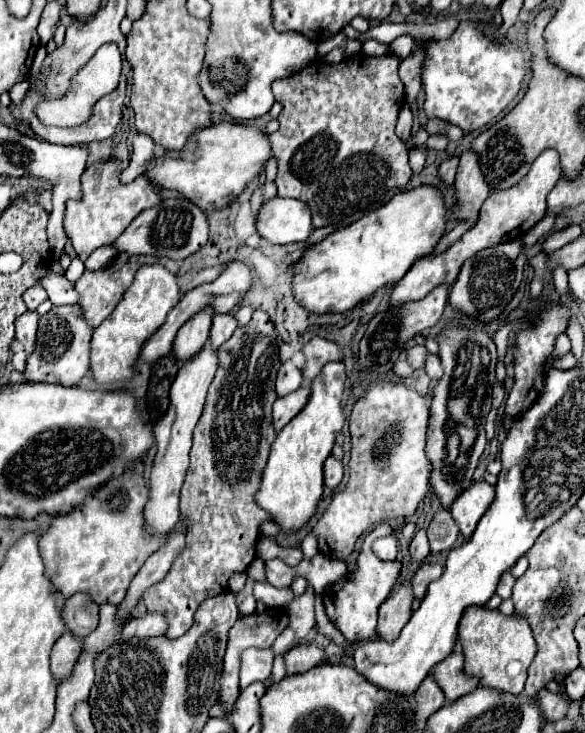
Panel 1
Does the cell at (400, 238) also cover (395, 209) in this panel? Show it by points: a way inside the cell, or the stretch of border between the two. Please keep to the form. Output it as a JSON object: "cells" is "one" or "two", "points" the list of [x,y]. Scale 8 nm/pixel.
{"cells":"one","points":[[395,224]]}

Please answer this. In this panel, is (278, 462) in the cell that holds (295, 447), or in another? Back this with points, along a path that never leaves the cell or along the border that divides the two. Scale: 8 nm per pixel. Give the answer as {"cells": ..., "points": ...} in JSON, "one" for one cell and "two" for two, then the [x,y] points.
{"cells":"one","points":[[290,464]]}

